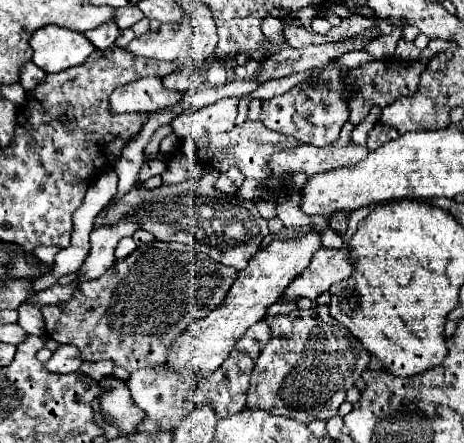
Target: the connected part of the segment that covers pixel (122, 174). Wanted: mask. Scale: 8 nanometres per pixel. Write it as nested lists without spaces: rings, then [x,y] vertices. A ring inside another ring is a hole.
[[[162,113],[162,115],[154,115],[142,129],[142,133],[138,133],[138,137],[130,139],[126,149],[122,151],[122,157],[118,157],[118,161],[114,161],[114,171],[118,175],[118,193],[110,199],[110,203],[96,215],[94,219],[94,227],[98,227],[102,223],[102,217],[106,215],[106,209],[110,205],[114,205],[114,201],[122,199],[126,193],[130,193],[132,189],[140,187],[140,181],[138,181],[138,173],[140,173],[140,167],[144,165],[144,157],[142,157],[142,151],[144,147],[150,143],[150,137],[154,135],[154,131],[164,125],[164,123],[170,123],[176,115],[174,113]]]

